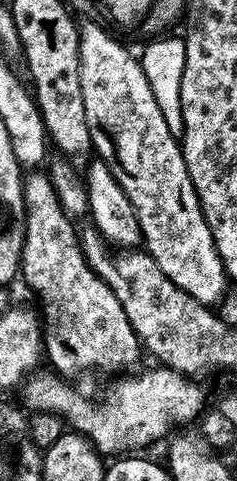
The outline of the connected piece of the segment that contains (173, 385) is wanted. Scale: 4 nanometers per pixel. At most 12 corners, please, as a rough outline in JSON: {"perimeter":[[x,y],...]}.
{"perimeter":[[152,365],[95,403],[40,369],[22,384],[104,457],[156,443],[204,407],[195,378]]}

